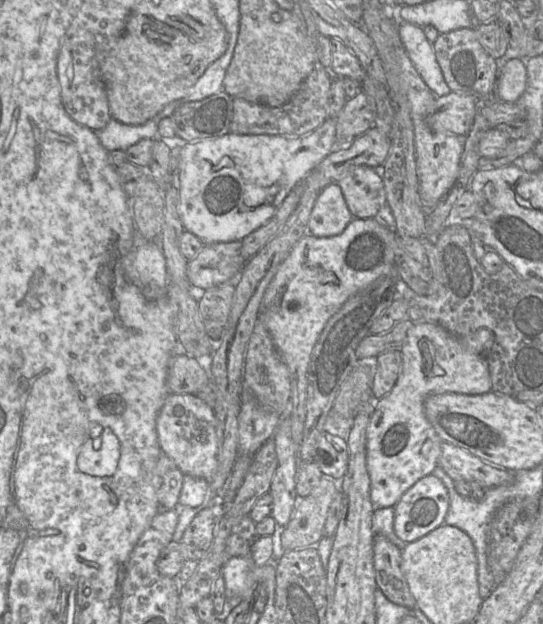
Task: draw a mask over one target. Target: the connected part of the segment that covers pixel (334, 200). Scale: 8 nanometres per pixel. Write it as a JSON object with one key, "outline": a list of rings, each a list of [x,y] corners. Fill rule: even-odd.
{"outline":[[[331,183],[318,194],[307,225],[307,232],[316,237],[331,237],[344,231],[353,219],[338,183]]]}

